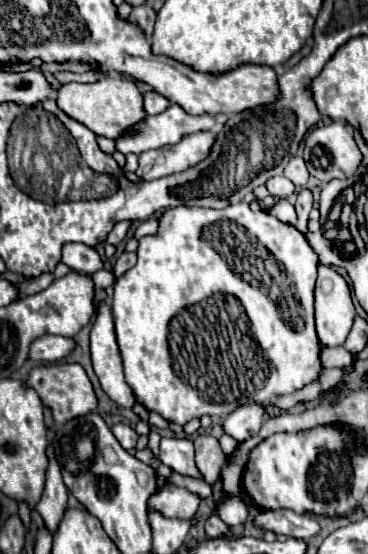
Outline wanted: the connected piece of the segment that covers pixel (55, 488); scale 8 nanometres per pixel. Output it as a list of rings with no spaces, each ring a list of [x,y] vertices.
[[[49,446],[47,448],[47,457],[49,468],[47,468],[47,482],[45,482],[45,492],[41,496],[41,502],[37,504],[37,512],[45,520],[45,528],[53,534],[67,510],[67,498],[69,490],[65,488],[61,480],[61,470],[54,455],[54,450]]]

